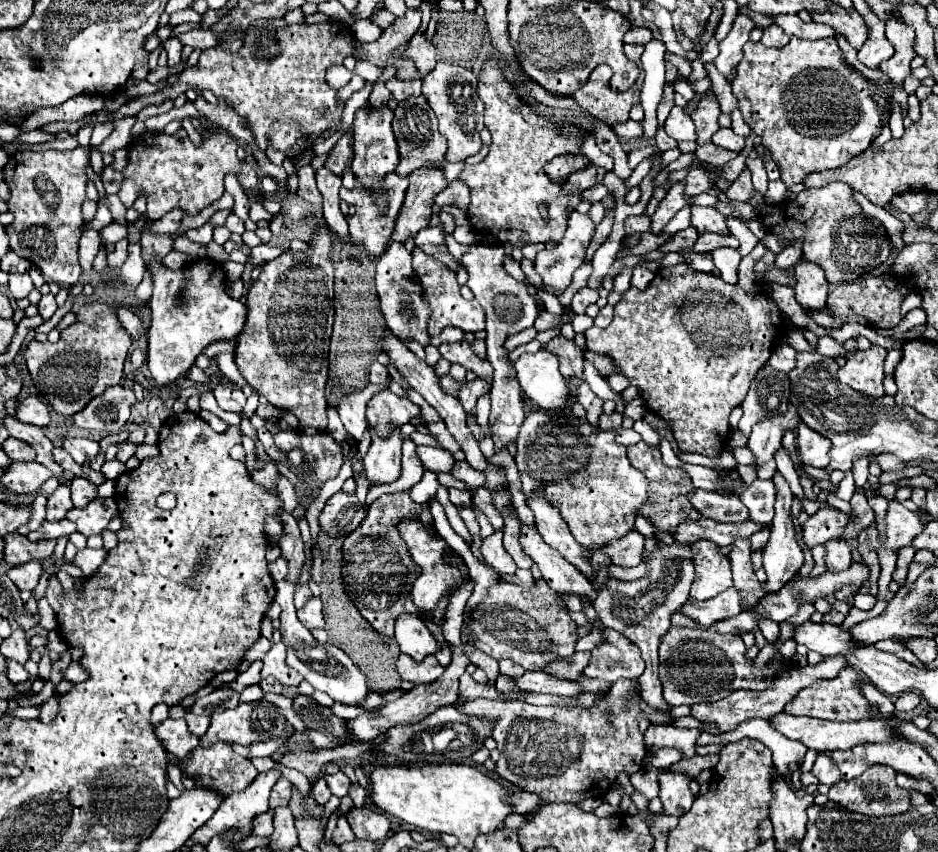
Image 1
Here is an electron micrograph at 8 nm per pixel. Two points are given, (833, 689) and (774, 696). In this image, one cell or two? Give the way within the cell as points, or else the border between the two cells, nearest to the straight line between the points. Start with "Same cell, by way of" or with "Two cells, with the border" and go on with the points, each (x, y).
Two cells, with the border (785, 711), (786, 704), (791, 702), (800, 690), (813, 686), (814, 682), (817, 681), (837, 678), (838, 674), (849, 665)

